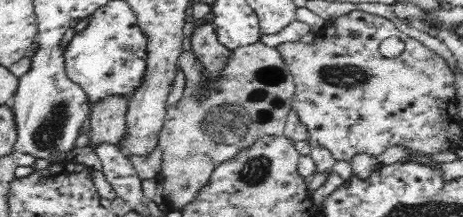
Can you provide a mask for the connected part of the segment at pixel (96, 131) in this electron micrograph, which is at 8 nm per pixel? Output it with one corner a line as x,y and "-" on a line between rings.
123,94
108,95
93,104
90,111
90,145
95,149
101,143
121,147
126,135
128,99

